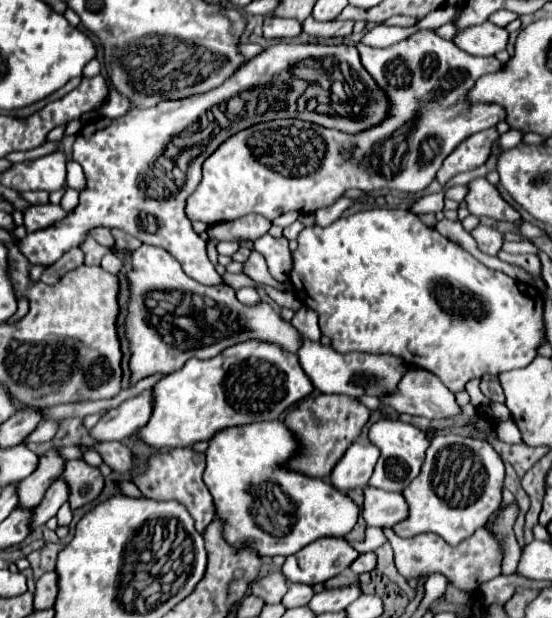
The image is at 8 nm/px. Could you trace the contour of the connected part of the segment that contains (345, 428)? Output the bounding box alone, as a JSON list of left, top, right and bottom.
[284,394,370,478]

